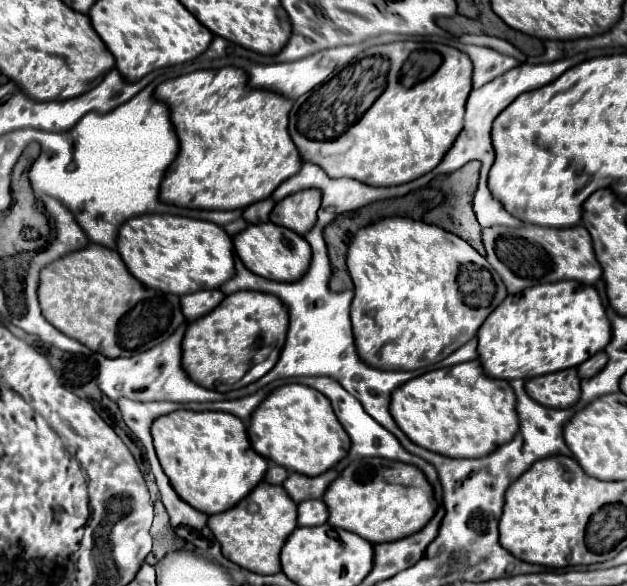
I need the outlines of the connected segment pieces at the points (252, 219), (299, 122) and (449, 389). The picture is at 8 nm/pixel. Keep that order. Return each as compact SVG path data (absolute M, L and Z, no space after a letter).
M264 199L264 201L258 201L250 207L246 207L242 211L242 217L248 221L248 223L266 223L268 221L268 215L274 207L274 201L272 199Z
M414 41L370 47L390 59L392 65L386 91L362 117L352 113L350 97L342 99L342 83L336 83L336 77L334 83L330 79L298 97L290 111L290 137L302 161L316 163L330 177L352 177L374 187L402 185L430 173L464 127L466 99L472 89L472 63L470 57L456 47L436 43L436 51L442 55L440 69L428 79L404 87L400 69L408 55L422 47L424 43Z
M478 361L432 369L392 393L390 413L408 439L444 457L486 457L518 433L516 395L508 381L484 375Z

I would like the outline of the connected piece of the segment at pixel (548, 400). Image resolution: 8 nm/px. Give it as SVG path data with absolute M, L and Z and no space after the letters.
M564 369L564 371L528 379L526 393L534 401L546 407L554 407L554 409L572 407L580 397L578 369Z

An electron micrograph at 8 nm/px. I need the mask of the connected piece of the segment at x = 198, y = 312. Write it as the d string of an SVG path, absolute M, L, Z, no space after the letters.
M212 289L212 291L196 291L190 295L182 295L180 303L182 303L182 313L188 321L194 321L206 313L210 313L214 307L218 307L218 303L224 299L224 293L220 289Z

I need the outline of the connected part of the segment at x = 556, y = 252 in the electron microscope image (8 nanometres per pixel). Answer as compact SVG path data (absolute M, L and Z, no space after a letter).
M526 225L518 229L490 227L482 233L486 259L504 281L508 293L522 291L538 283L554 283L560 279L576 279L594 285L602 277L602 267L594 257L590 233L582 225L570 229L550 229L540 225Z

